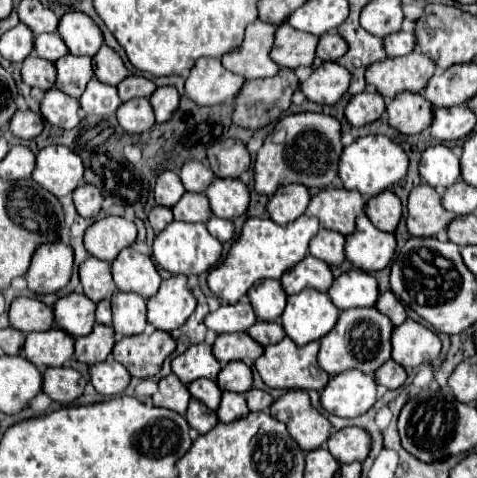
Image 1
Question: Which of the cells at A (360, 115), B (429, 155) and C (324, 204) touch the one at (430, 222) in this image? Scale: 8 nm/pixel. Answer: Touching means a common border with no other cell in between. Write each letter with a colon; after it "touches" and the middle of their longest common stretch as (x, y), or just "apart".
A: apart
B: touches (432, 187)
C: apart

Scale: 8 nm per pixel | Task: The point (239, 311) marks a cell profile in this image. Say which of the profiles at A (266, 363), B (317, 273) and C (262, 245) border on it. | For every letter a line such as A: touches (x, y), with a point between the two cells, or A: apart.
A: apart
B: apart
C: touches (230, 303)

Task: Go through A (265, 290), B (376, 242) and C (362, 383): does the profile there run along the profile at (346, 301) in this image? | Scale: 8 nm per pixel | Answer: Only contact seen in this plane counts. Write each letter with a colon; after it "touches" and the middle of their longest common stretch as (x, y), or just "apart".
A: apart
B: touches (362, 270)
C: apart

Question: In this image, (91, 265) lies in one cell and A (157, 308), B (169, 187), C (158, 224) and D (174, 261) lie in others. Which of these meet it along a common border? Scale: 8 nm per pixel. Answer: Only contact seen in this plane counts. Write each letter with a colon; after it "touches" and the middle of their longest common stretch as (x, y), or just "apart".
A: apart
B: apart
C: apart
D: apart

